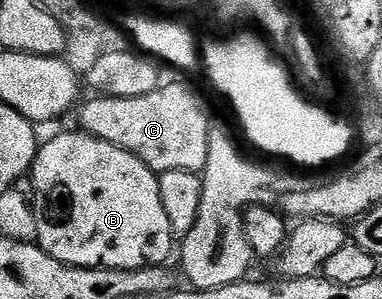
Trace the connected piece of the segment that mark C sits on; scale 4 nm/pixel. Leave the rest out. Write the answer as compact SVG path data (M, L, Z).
M161 84L159 89L150 91L150 95L137 97L105 97L96 95L93 101L85 100L79 106L79 128L91 137L102 139L106 143L114 143L114 147L122 147L130 151L142 163L146 163L152 172L159 175L166 171L190 171L203 174L208 158L208 130L210 120L208 113L200 106L200 101L184 85Z

